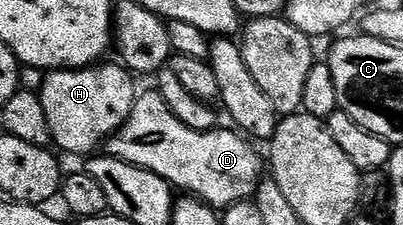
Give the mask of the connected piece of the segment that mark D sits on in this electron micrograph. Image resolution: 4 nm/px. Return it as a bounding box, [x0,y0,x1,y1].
[105,88,265,208]

